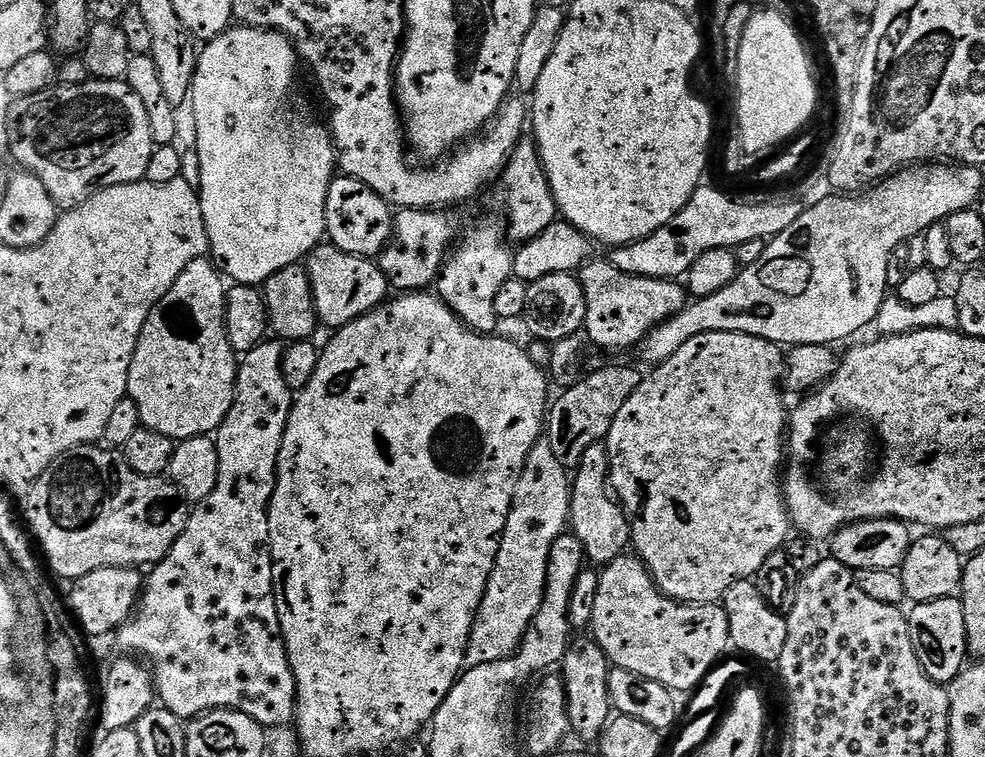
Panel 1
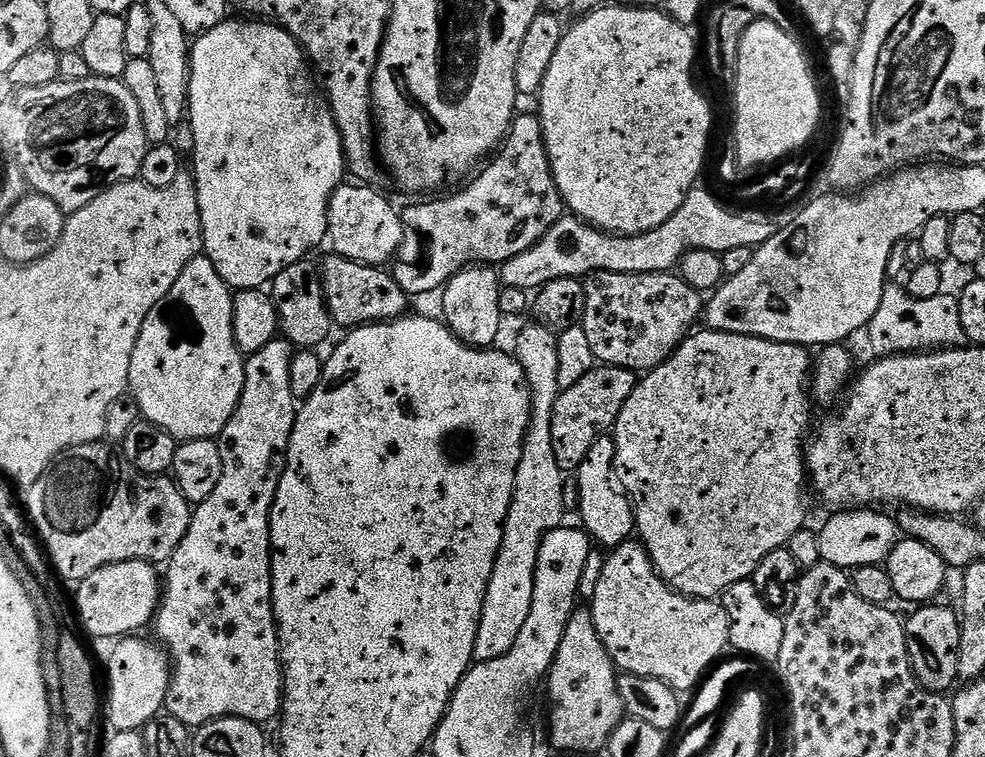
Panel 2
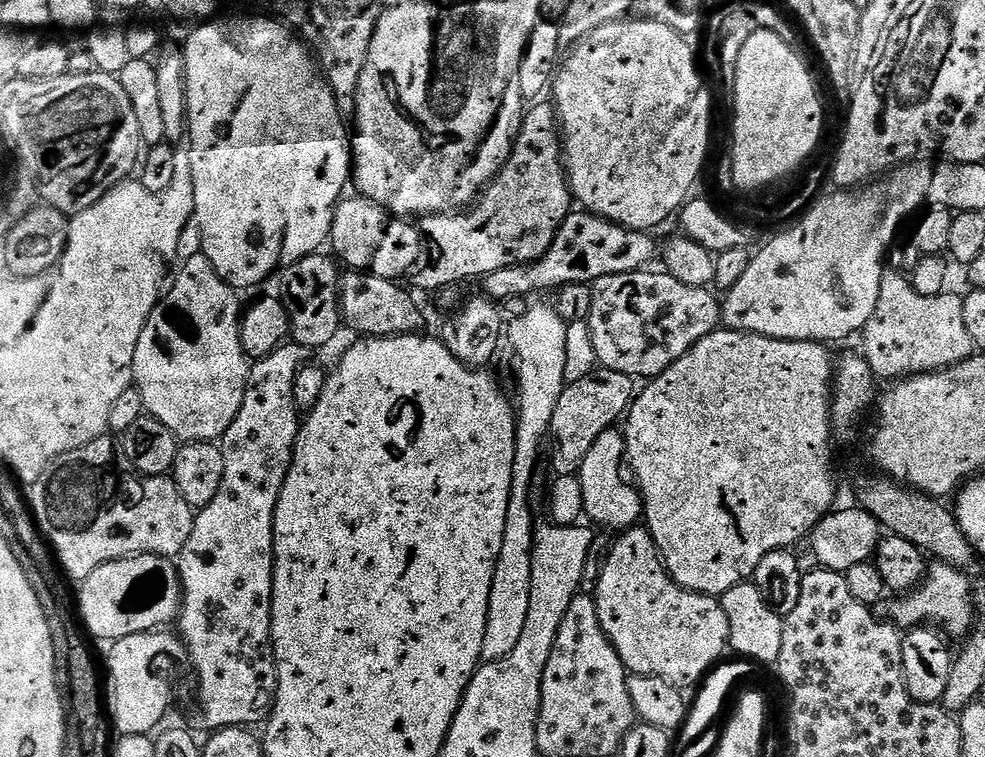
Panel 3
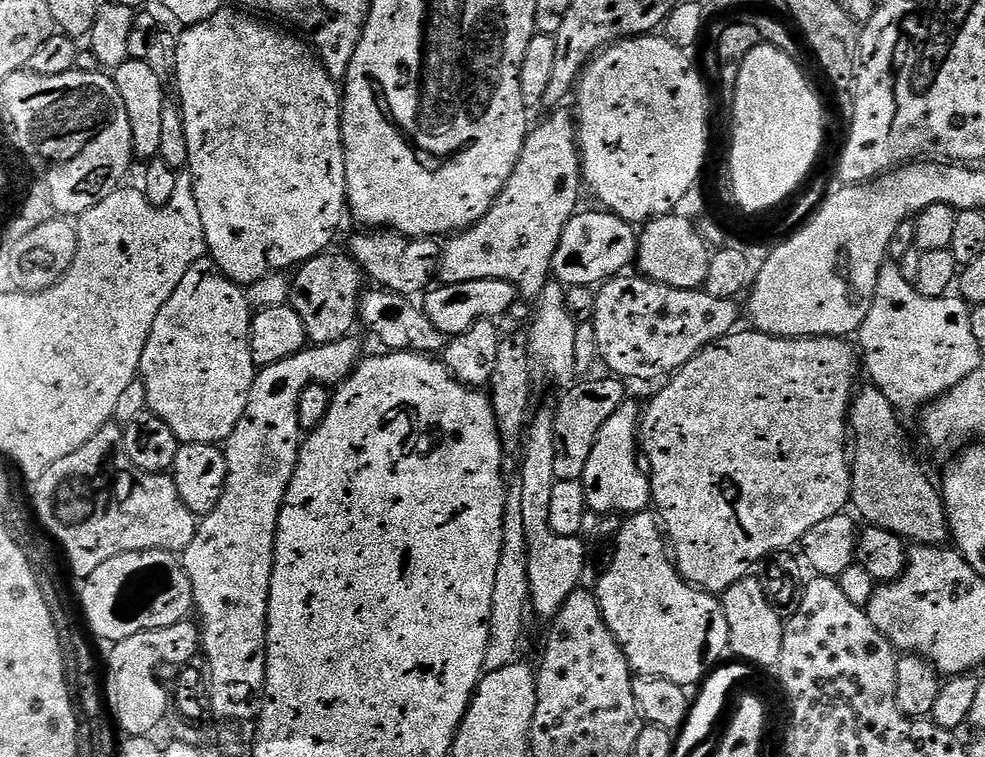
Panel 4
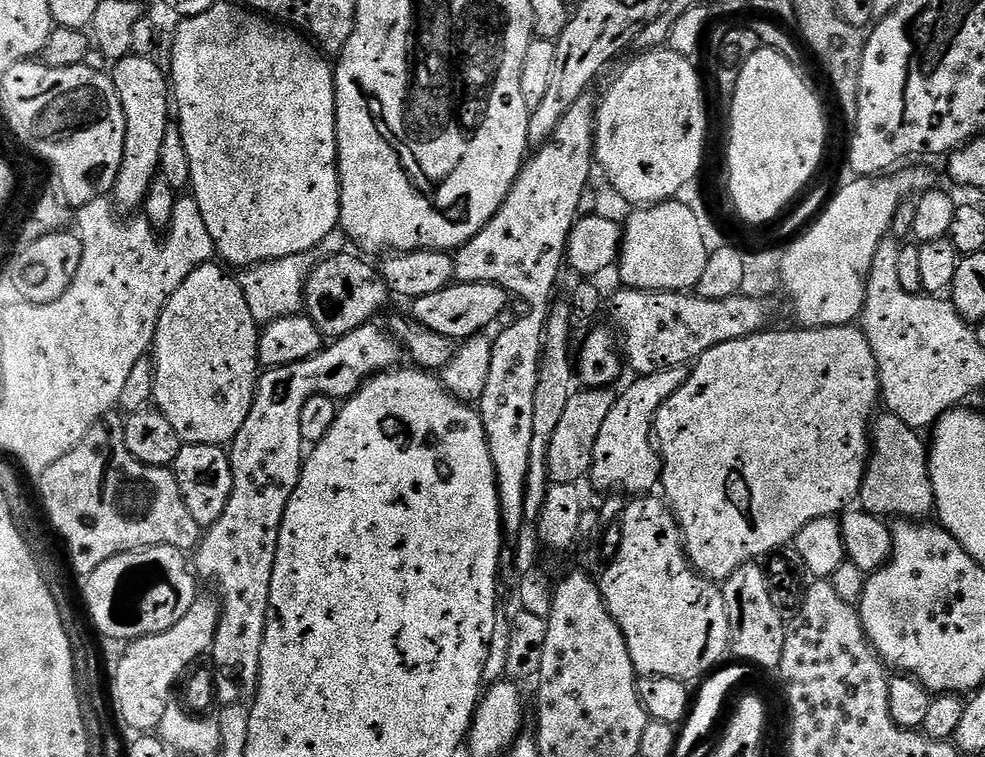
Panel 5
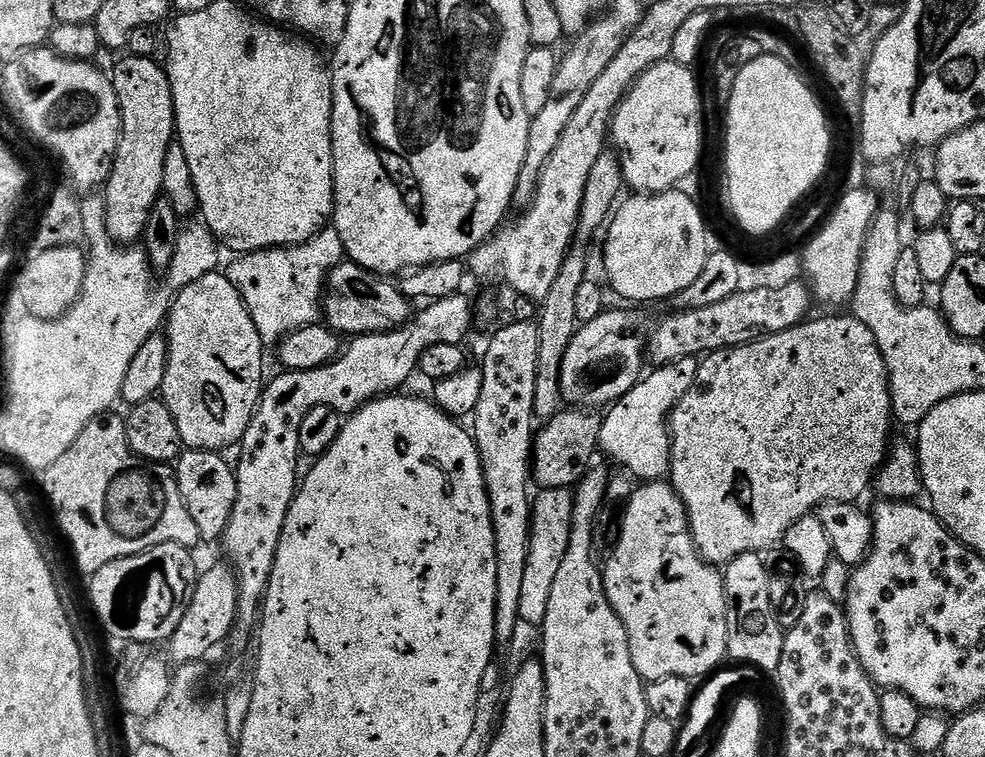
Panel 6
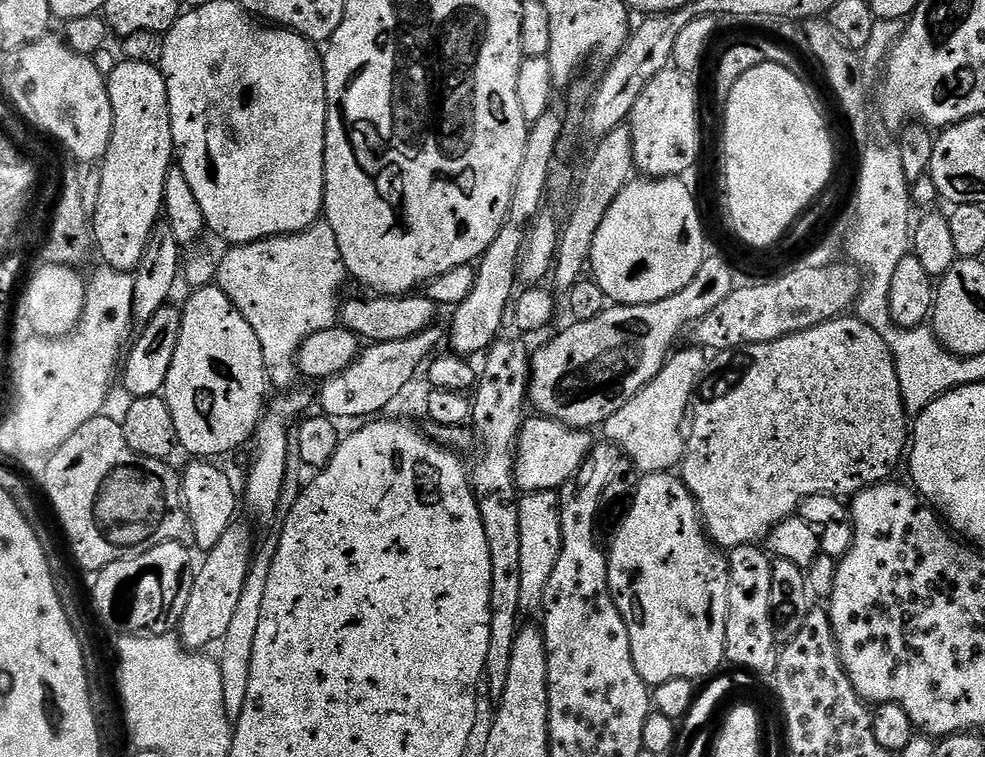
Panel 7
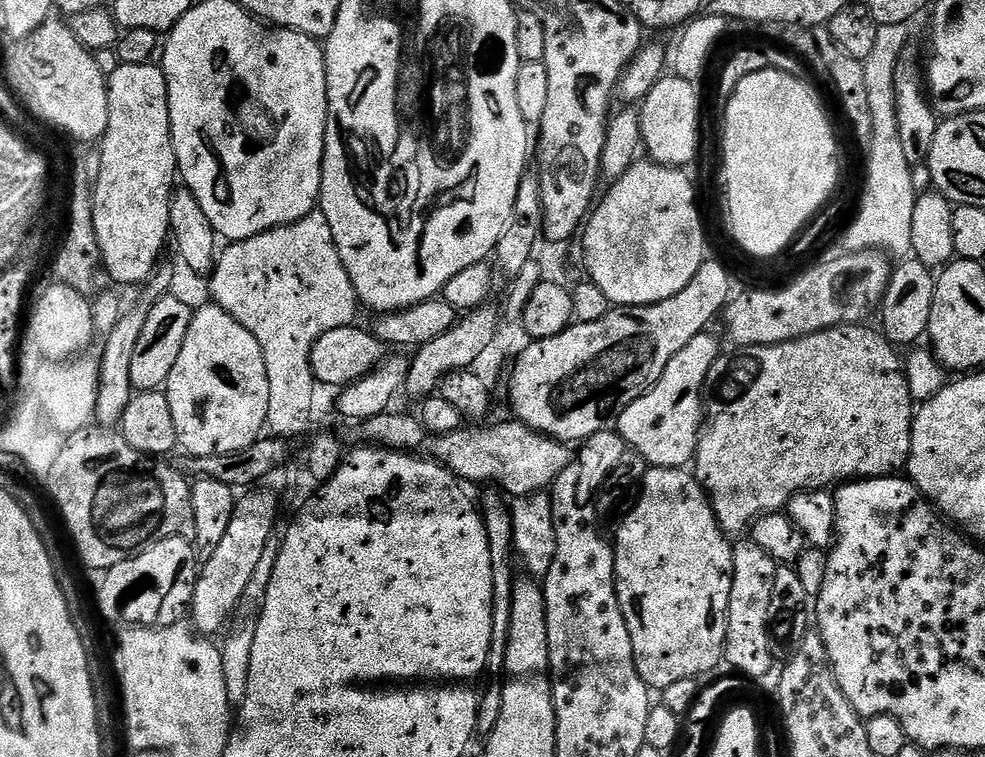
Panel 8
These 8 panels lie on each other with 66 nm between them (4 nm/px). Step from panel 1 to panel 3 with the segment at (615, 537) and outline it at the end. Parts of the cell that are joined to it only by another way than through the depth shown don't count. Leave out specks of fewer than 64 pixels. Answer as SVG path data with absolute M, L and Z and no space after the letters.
M610 427L596 437L578 473L585 502L584 516L588 520L592 519L591 523L597 529L613 528L616 534L637 527L644 515L644 500L640 497L640 489L632 482L624 484L620 477L620 463L623 465L625 460L624 437L615 427Z

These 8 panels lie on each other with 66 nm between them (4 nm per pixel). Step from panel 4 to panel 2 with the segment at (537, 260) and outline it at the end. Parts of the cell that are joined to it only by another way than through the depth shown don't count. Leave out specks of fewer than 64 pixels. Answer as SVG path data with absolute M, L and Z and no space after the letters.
M523 112L513 119L508 137L487 161L483 171L471 181L473 184L469 188L461 187L456 190L461 192L456 192L453 196L421 199L424 200L421 204L412 204L400 212L400 221L405 230L405 244L390 271L409 298L424 296L427 292L439 293L454 278L454 274L466 267L502 266L510 258L518 258L522 250L530 250L530 246L538 243L560 221L560 217L565 215L564 200L554 182L539 115L532 113L531 116L530 113Z

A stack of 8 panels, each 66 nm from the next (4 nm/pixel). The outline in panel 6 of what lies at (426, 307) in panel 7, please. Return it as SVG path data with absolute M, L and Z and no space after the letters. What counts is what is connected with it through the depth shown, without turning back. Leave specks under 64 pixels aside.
M340 263L329 273L324 284L323 323L344 338L392 332L396 328L403 328L414 315L414 304L392 283L391 279L367 272L357 264Z

